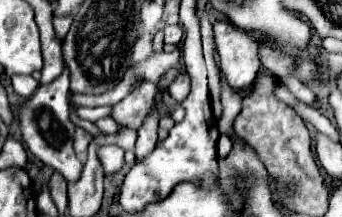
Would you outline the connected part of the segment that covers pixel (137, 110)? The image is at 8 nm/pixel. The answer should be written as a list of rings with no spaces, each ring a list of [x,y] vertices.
[[[140,80],[140,82],[136,82],[132,92],[122,102],[112,106],[112,114],[110,116],[118,124],[126,124],[126,128],[140,128],[144,116],[154,106],[156,98],[158,98],[156,84]]]

